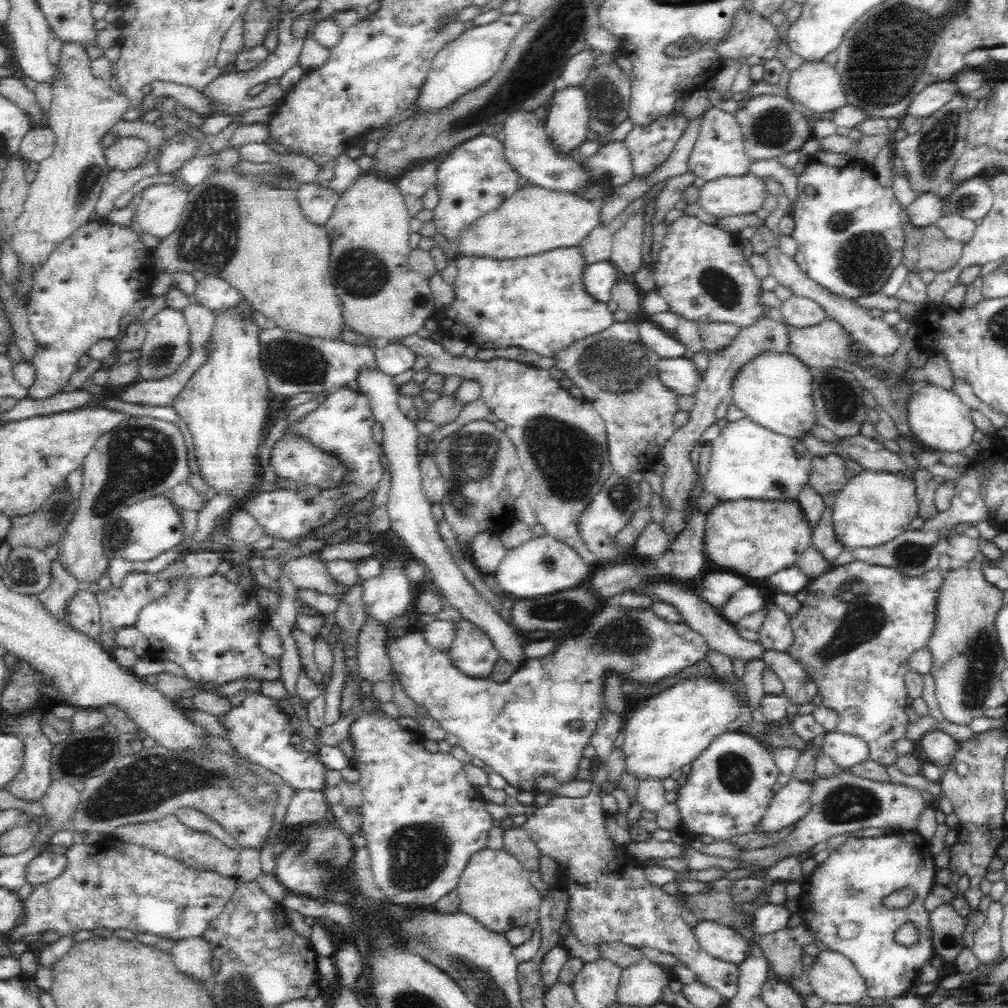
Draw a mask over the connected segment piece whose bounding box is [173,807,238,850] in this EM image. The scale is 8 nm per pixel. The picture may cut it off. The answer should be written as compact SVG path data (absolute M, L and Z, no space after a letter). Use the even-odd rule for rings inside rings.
M179 808L173 812L173 815L185 824L188 828L195 831L206 832L212 837L218 839L222 844L229 848L238 850L238 843L231 834L228 834L213 818L200 812L195 808Z

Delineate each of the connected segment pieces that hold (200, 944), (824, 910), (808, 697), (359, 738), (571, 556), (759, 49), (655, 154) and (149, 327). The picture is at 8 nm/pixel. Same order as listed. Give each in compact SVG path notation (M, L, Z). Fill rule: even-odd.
M202 936L190 937L172 942L172 958L176 968L194 980L210 983L213 978L211 960L212 945Z
M902 830L889 831L882 836L853 837L832 851L824 862L817 865L812 874L806 877L797 897L797 912L802 922L811 928L813 935L831 951L840 953L852 961L868 986L868 997L872 999L896 999L903 996L914 978L919 978L920 968L930 963L935 956L932 942L932 929L929 925L929 912L924 907L926 897L934 886L936 867L934 855L930 852L930 840L920 833ZM906 886L915 890L915 900L906 908L888 909L882 900ZM915 923L919 930L918 941L912 946L896 942L894 932L906 924Z
M765 650L761 660L780 677L784 698L798 708L812 703L812 699L819 694L818 685L812 676L787 652Z
M380 711L360 712L352 722L348 726L348 737L354 745L350 765L360 772L357 784L363 793L361 830L367 840L373 881L389 902L433 908L436 900L455 890L470 856L486 848L493 820L486 811L486 802L468 781L462 761L452 753L425 750L418 732L402 729L396 719Z
M542 534L540 538L534 537L506 554L498 566L496 581L507 596L534 598L583 586L589 576L590 566L570 546L551 535Z
M744 8L736 11L732 32L716 46L716 51L720 52L722 60L733 59L752 67L776 58L778 48L777 28L768 19L758 17L756 11Z
M670 112L650 124L636 125L626 135L624 141L631 154L636 179L652 173L670 156L688 123L684 116Z
M167 306L144 323L144 326L146 334L140 348L139 380L160 380L170 376L191 352L190 345L188 345L190 331L183 312Z

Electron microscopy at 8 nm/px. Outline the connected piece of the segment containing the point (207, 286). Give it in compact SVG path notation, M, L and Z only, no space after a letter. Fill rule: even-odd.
M212 275L198 281L193 294L194 301L216 313L226 308L238 308L244 302L239 290L229 285L227 280Z

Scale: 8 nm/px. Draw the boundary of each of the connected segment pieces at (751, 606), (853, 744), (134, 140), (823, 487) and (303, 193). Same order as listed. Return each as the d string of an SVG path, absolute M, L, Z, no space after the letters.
M749 585L736 592L718 611L726 620L735 624L736 620L740 620L743 616L748 616L764 608L767 602L768 599L766 600L762 595L760 588Z
M839 730L827 732L824 735L820 750L831 756L841 768L848 769L869 758L869 746L865 739Z
M122 137L116 141L110 148L105 150L108 167L113 170L131 170L144 164L144 159L151 154L152 150L145 140L138 137Z
M814 456L808 484L822 498L829 494L836 496L847 483L846 470L845 460L840 456Z
M315 183L300 186L296 193L304 216L320 225L325 224L341 195L341 192Z

